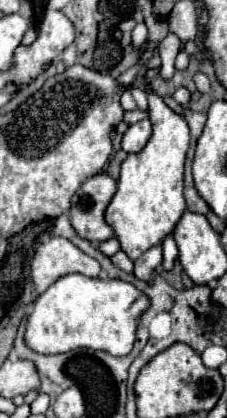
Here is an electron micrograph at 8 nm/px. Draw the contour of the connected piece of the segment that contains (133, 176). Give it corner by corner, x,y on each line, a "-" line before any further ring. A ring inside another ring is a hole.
151,90
147,92
147,96
149,120
153,124
151,138
141,152
129,154
121,164
119,186
105,212
105,220
115,230
115,238
121,242
121,250
131,260
137,260
153,244
159,244
167,234
173,234
177,220
185,212
183,170
191,132
187,120
171,110
163,98
159,98

